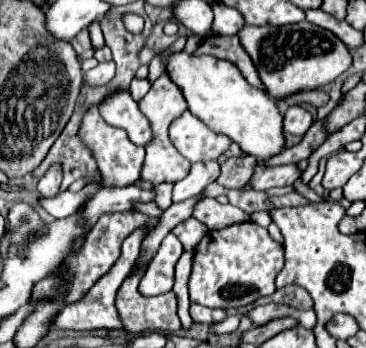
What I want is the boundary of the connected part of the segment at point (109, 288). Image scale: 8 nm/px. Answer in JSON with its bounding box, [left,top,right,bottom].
[52,233,144,331]

